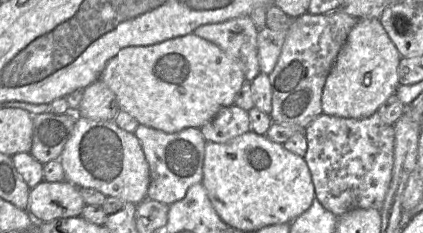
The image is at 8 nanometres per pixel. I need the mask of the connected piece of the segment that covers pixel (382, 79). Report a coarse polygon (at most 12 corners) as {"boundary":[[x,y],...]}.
{"boundary":[[358,18],[326,79],[322,112],[367,118],[402,58],[377,18]]}

